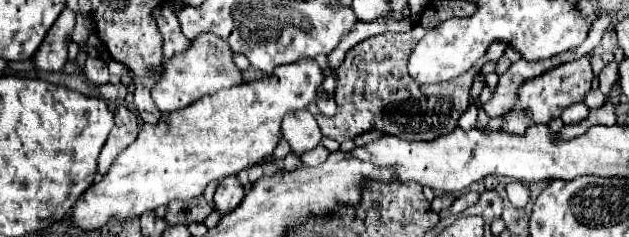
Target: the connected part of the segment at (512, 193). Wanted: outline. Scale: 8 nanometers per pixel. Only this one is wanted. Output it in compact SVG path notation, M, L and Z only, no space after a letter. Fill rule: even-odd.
M513 181L513 183L507 183L505 185L505 193L507 193L507 199L509 203L515 207L515 209L525 209L529 199L531 199L531 191L527 185L519 183L519 181Z

